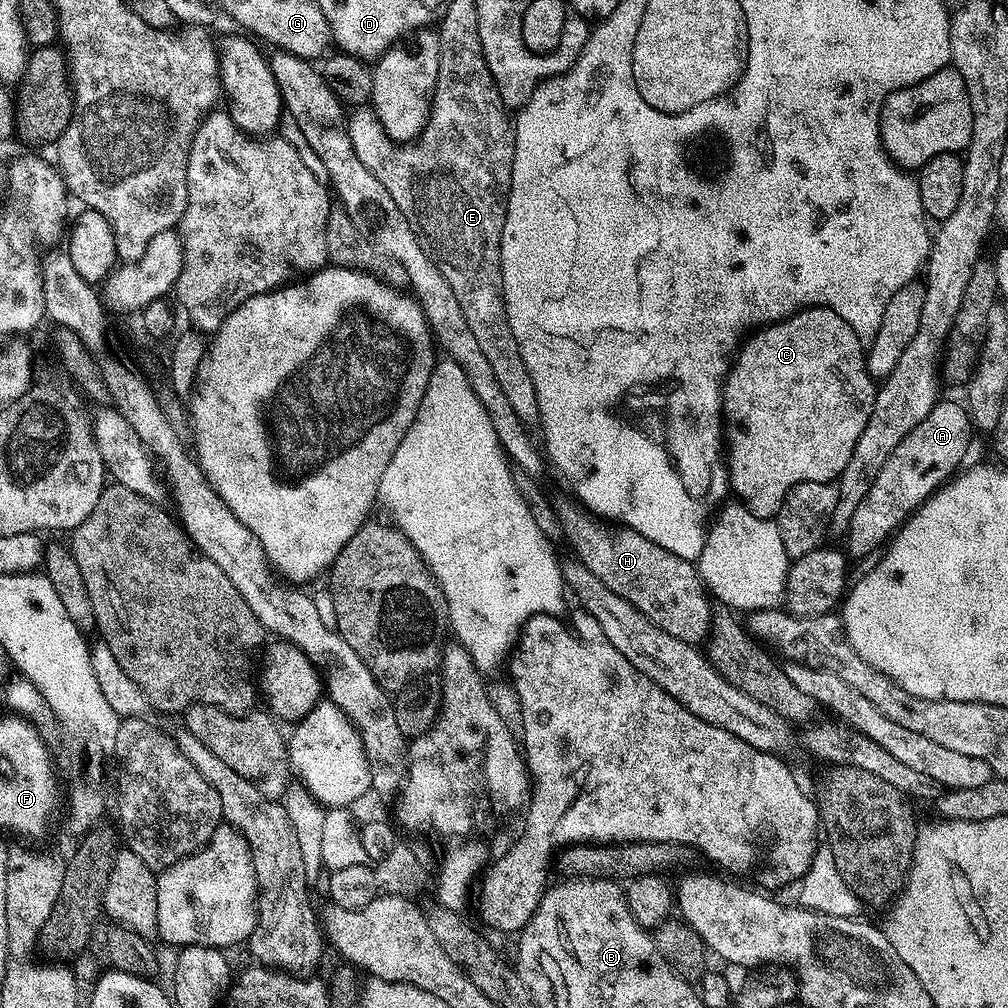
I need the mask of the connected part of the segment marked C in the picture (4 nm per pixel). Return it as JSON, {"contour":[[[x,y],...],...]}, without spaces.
{"contour":[[[805,308],[778,324],[769,324],[751,335],[737,351],[734,363],[724,381],[724,398],[722,401],[722,424],[726,429],[726,463],[728,466],[728,482],[731,491],[736,492],[735,499],[747,506],[750,514],[758,514],[758,518],[771,520],[780,515],[780,507],[786,494],[796,484],[802,482],[836,482],[842,470],[846,470],[846,462],[850,462],[850,454],[854,454],[854,446],[858,446],[858,438],[862,438],[862,430],[866,430],[866,422],[870,422],[870,414],[874,410],[874,402],[878,391],[877,381],[868,371],[866,348],[858,334],[842,318],[842,314],[834,314],[829,308]]]}

